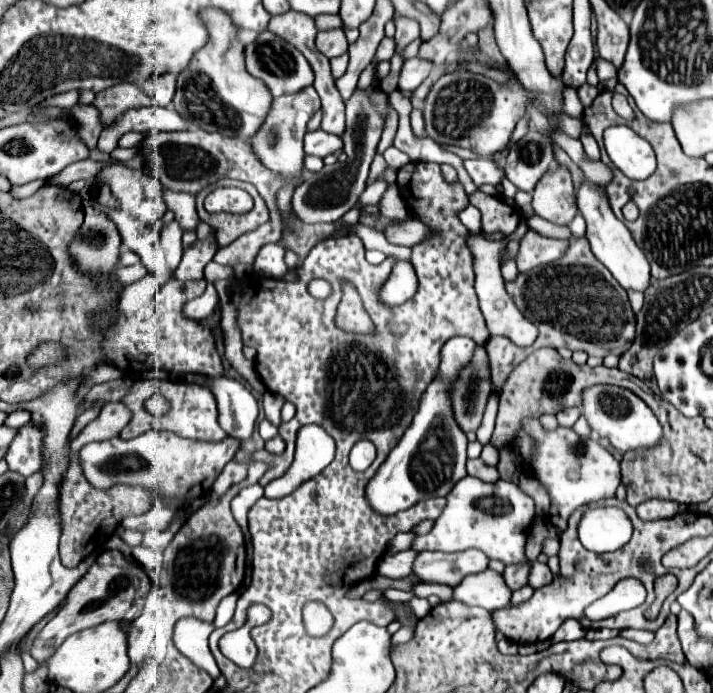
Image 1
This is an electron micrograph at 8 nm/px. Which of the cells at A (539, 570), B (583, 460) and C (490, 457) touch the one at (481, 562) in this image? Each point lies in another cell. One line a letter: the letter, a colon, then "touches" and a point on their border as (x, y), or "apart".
A: apart
B: apart
C: apart

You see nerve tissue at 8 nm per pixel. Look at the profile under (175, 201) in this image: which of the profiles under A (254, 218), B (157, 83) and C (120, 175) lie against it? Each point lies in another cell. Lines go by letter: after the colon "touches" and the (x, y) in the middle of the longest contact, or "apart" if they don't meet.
A: touches (196, 209)
B: apart
C: touches (164, 200)

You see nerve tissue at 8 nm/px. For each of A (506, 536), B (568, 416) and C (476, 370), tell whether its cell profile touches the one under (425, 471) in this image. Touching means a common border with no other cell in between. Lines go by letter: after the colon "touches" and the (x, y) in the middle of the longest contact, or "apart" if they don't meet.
A: touches (455, 484)
B: apart
C: touches (452, 389)

